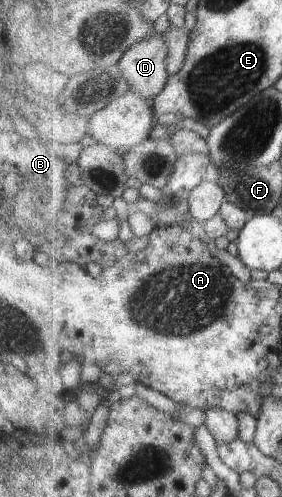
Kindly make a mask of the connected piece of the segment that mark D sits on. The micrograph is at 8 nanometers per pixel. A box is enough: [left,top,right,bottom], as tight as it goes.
[117,31,170,99]

